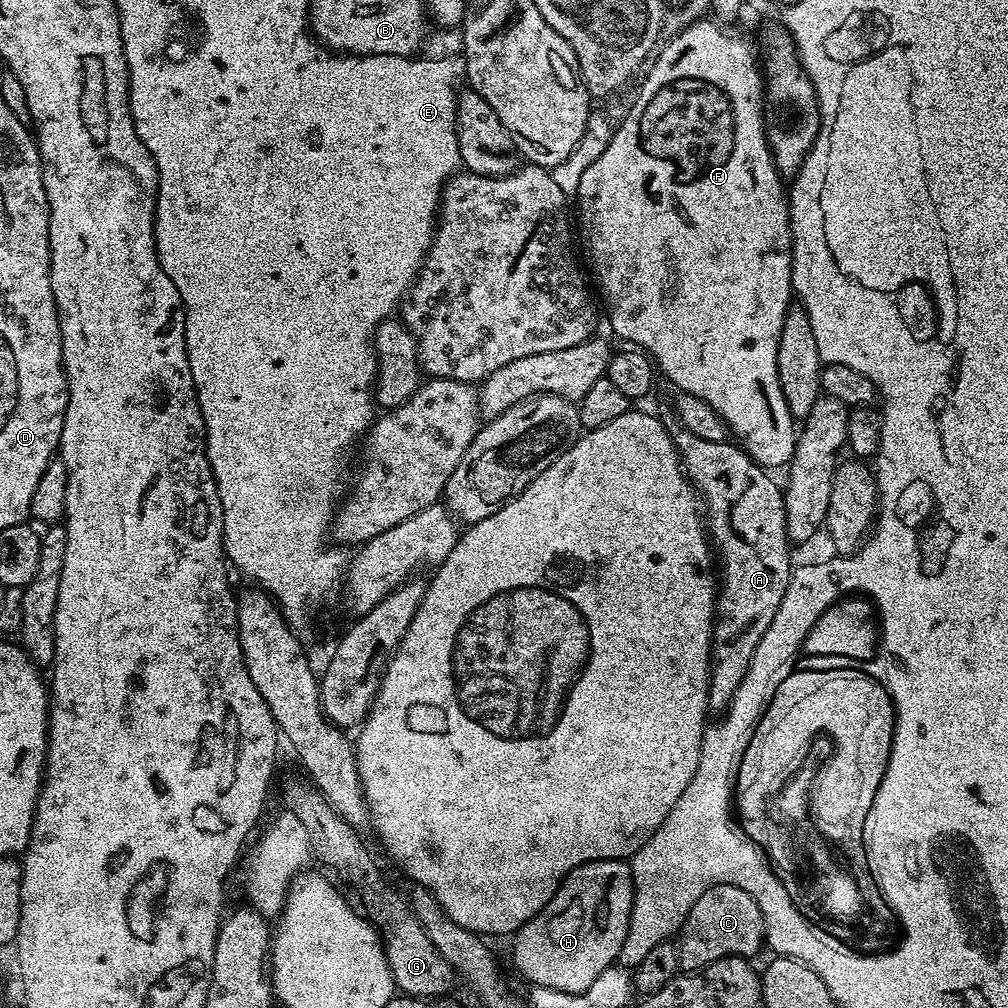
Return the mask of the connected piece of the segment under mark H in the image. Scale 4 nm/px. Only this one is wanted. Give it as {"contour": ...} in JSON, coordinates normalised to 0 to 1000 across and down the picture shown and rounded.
{"contour":[[[586,853],[570,861],[556,881],[546,891],[543,899],[533,909],[526,911],[511,926],[508,937],[508,952],[512,960],[525,972],[525,977],[546,982],[558,982],[562,986],[579,984],[581,978],[589,975],[589,970],[597,962],[608,959],[614,953],[617,935],[625,919],[627,902],[627,859],[618,853]]]}

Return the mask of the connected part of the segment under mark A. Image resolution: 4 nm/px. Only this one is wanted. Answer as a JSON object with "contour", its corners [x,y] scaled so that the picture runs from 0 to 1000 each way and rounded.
{"contour":[[[670,408],[658,410],[659,426],[665,431],[667,440],[675,452],[675,462],[679,471],[687,477],[693,495],[696,497],[696,511],[700,517],[700,527],[704,539],[712,553],[712,586],[710,588],[710,614],[706,617],[706,668],[702,678],[702,701],[707,707],[717,707],[724,700],[726,689],[736,681],[740,665],[744,665],[744,653],[756,637],[756,629],[768,617],[772,600],[780,590],[786,572],[788,557],[782,549],[784,537],[780,526],[780,502],[773,479],[765,476],[763,469],[749,460],[729,438],[700,438],[692,431],[685,431],[671,414]]]}

